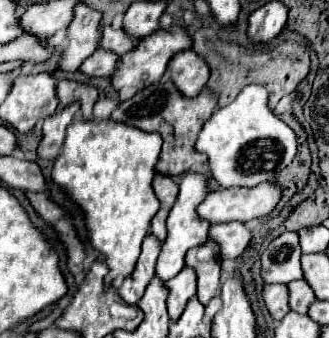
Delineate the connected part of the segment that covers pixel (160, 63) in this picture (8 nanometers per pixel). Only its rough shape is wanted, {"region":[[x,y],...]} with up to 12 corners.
{"region":[[179,25],[155,31],[119,57],[113,89],[161,81],[169,59],[191,49]]}

